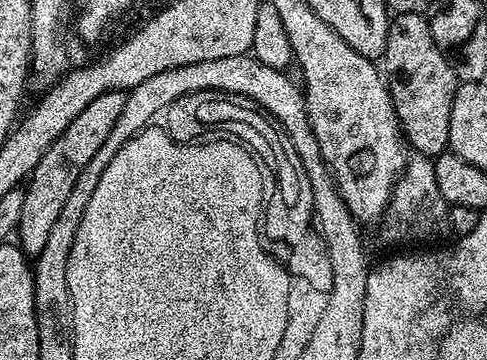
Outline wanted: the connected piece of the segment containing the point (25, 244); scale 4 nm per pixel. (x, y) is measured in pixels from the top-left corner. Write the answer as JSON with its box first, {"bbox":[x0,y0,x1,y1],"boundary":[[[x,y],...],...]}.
{"bbox":[17,92,125,258],"boundary":[[[106,92],[101,98],[93,98],[65,130],[61,130],[61,138],[45,150],[41,162],[31,171],[25,184],[25,202],[21,205],[21,218],[17,229],[17,243],[22,248],[24,255],[34,258],[45,250],[45,241],[49,238],[49,230],[57,223],[57,214],[65,207],[65,198],[73,191],[81,170],[89,166],[93,154],[97,154],[101,142],[109,138],[109,130],[117,123],[121,109],[125,106],[125,95],[121,92]]]}

